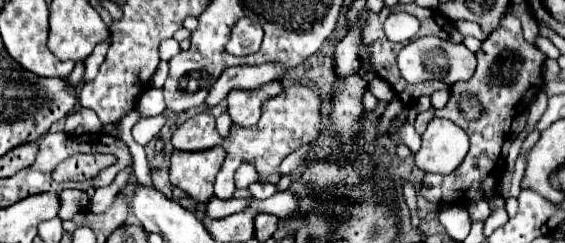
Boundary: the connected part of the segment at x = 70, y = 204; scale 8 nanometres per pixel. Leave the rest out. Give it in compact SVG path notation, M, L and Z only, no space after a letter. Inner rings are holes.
M64 190L60 193L60 210L58 210L58 218L68 220L74 214L78 214L80 210L84 210L88 206L88 196L86 192L81 190Z

